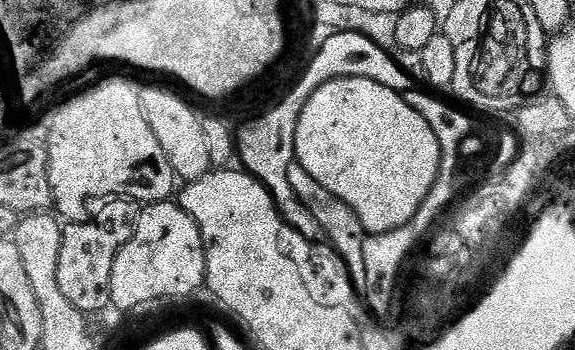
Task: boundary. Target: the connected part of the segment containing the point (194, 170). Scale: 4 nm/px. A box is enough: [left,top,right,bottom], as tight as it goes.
[138,87,214,182]

